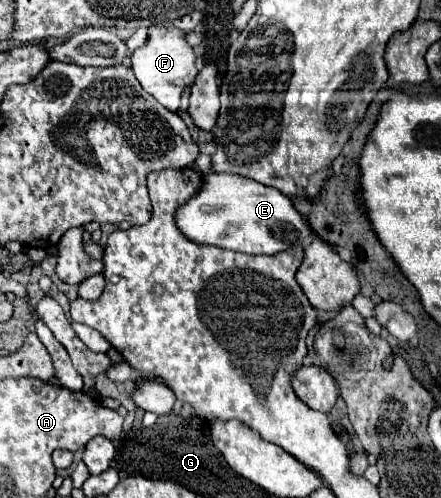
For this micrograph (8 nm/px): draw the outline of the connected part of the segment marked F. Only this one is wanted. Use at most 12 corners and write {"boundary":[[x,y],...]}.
{"boundary":[[151,26],[131,54],[143,90],[171,112],[199,72],[183,30]]}

